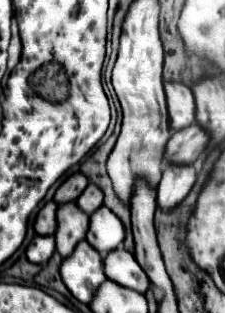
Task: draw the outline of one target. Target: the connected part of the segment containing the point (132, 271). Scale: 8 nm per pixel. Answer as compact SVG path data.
M117 249L117 253L111 253L105 259L105 275L113 283L123 285L127 289L133 289L137 293L145 293L151 287L149 277L139 267L135 257L123 249Z

